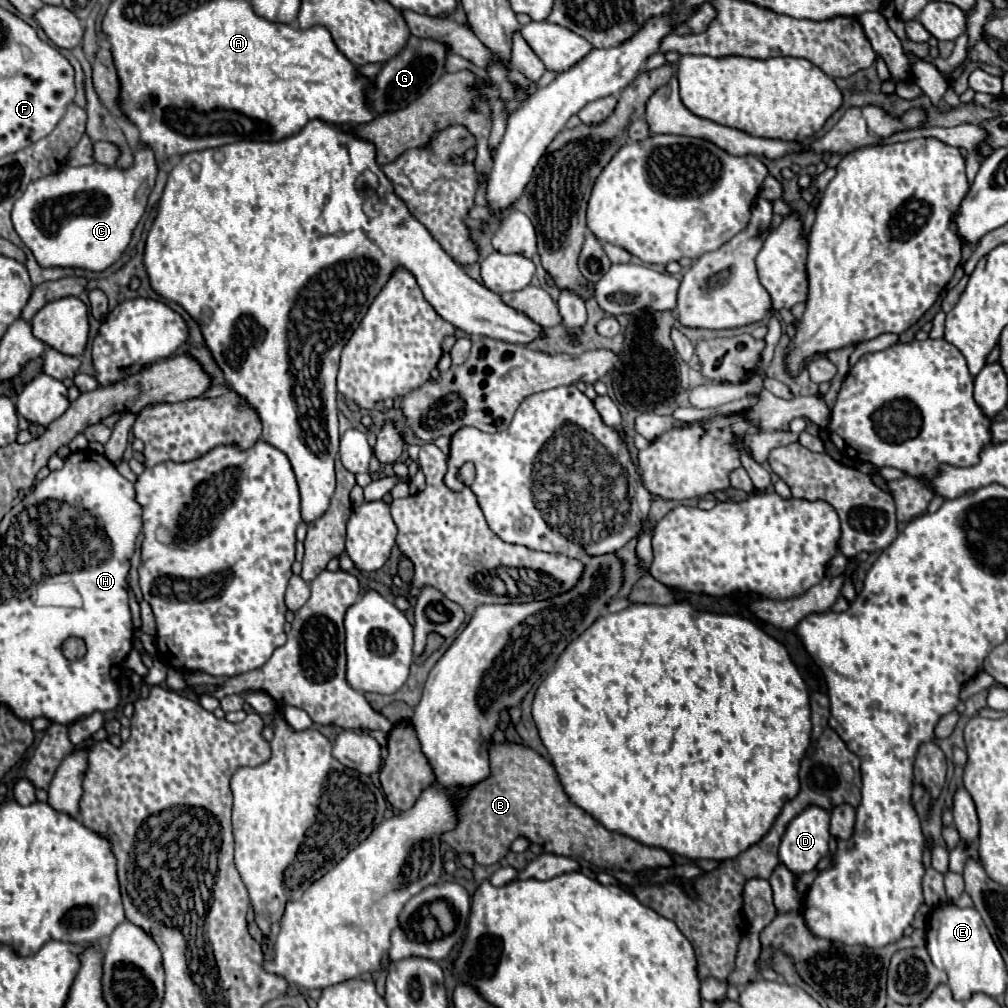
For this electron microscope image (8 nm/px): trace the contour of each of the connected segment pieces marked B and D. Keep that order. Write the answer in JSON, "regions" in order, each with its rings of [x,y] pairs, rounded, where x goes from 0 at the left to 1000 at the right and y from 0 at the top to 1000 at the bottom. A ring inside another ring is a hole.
{"regions":[[[[487,736],[485,758],[487,758],[487,768],[483,770],[483,774],[477,774],[475,778],[469,778],[467,782],[449,782],[445,786],[445,790],[451,796],[453,819],[451,819],[451,823],[441,825],[438,829],[438,833],[443,835],[451,845],[467,845],[471,849],[473,857],[493,857],[505,845],[507,835],[515,829],[521,829],[529,837],[537,837],[541,841],[541,845],[566,849],[566,851],[578,851],[594,863],[602,863],[602,859],[604,859],[608,863],[634,865],[640,861],[666,859],[664,847],[658,841],[638,839],[618,827],[606,825],[600,819],[596,819],[594,815],[590,815],[580,804],[566,798],[553,774],[553,768],[551,768],[551,762],[547,760],[547,756],[541,754],[531,744],[527,744],[519,738],[509,738],[509,736],[497,736],[497,738]]],[[[805,800],[799,802],[781,819],[775,839],[773,855],[779,857],[789,869],[805,865],[811,855],[822,847],[822,806]]]]}

